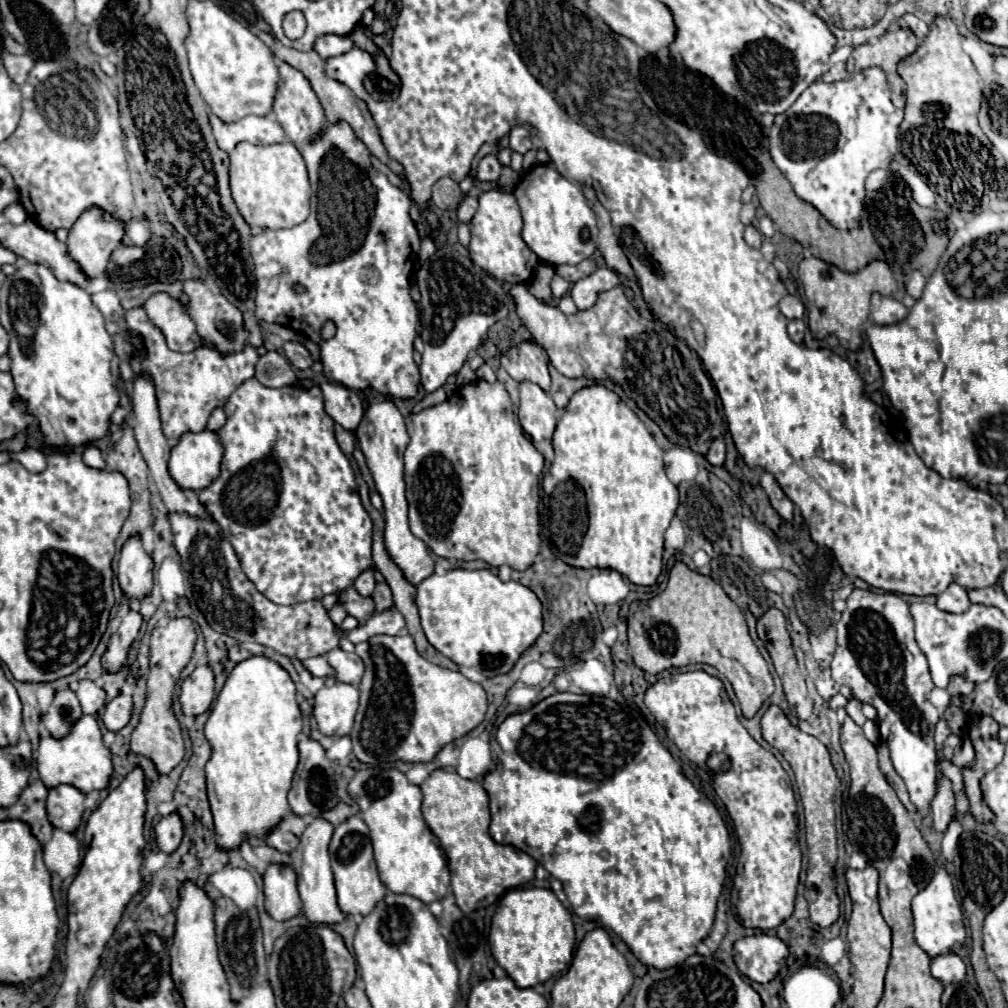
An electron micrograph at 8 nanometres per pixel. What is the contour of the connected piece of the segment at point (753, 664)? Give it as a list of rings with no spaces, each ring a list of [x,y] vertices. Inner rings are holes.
[[[682,561],[674,563],[668,585],[660,595],[630,605],[628,647],[634,663],[652,675],[692,663],[716,667],[732,683],[742,713],[748,719],[754,717],[762,703],[774,693],[774,679],[762,653],[748,635],[742,611],[712,577],[688,569]]]

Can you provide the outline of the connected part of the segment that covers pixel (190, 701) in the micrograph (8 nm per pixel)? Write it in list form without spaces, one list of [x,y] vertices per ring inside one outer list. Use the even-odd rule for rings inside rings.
[[[200,665],[182,683],[182,691],[180,691],[182,711],[184,715],[196,717],[208,711],[212,699],[214,699],[214,671],[208,665]]]

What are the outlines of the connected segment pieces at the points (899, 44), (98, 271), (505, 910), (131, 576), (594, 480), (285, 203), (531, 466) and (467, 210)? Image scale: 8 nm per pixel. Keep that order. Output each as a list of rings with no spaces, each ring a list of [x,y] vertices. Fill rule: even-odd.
[[[896,29],[886,31],[876,43],[864,43],[858,45],[852,51],[854,59],[854,71],[862,71],[868,67],[880,67],[886,73],[890,91],[892,91],[892,103],[902,109],[906,103],[906,83],[896,73],[896,65],[912,55],[918,47],[918,39],[910,29]]]
[[[88,209],[88,211],[84,211],[84,215],[80,215],[80,219],[68,231],[68,239],[66,239],[68,255],[78,263],[78,267],[84,271],[84,275],[88,279],[96,279],[106,271],[110,253],[118,247],[122,235],[124,235],[124,223],[114,221],[110,215],[106,215],[102,211]]]
[[[522,887],[508,891],[492,917],[490,949],[496,963],[518,987],[534,987],[564,971],[574,955],[574,925],[570,911],[550,889]]]
[[[130,537],[120,555],[118,583],[128,601],[144,599],[152,591],[152,569],[154,561],[144,551],[140,537]]]
[[[590,385],[584,387],[580,391],[576,391],[572,395],[572,399],[568,401],[568,407],[564,407],[562,417],[556,423],[556,431],[552,435],[552,445],[554,445],[554,461],[548,469],[548,473],[544,475],[542,481],[542,489],[544,489],[544,509],[542,509],[542,525],[544,525],[544,535],[550,539],[550,543],[556,549],[556,555],[574,567],[582,567],[582,569],[592,569],[592,567],[610,567],[616,569],[618,573],[626,575],[634,585],[654,585],[656,577],[662,571],[662,551],[664,551],[664,531],[668,529],[676,507],[678,507],[678,489],[676,485],[666,477],[664,471],[664,463],[662,463],[662,449],[656,445],[652,433],[646,429],[646,425],[640,421],[640,417],[626,407],[626,403],[608,387],[604,385]]]
[[[286,141],[284,145],[252,145],[238,143],[230,153],[230,189],[240,215],[264,229],[288,229],[302,223],[310,209],[310,181],[302,155]]]
[[[484,379],[462,385],[446,401],[420,413],[410,413],[406,427],[410,435],[404,451],[410,531],[438,557],[458,561],[482,559],[492,567],[510,565],[516,571],[526,571],[540,551],[538,503],[544,457],[514,419],[506,387],[500,381],[488,383]]]
[[[466,195],[464,201],[462,201],[460,207],[458,207],[458,221],[462,221],[462,223],[470,223],[472,215],[476,213],[476,209],[478,209],[478,197],[474,197],[474,195]]]

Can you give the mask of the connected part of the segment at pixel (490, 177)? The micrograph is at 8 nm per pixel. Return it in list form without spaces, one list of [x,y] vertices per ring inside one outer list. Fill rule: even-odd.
[[[490,153],[490,155],[486,155],[486,157],[482,157],[482,161],[478,163],[478,179],[480,181],[490,181],[490,183],[494,183],[494,181],[498,181],[498,177],[500,177],[500,171],[502,171],[502,165],[500,165],[500,161],[496,159],[496,155],[494,153]]]

